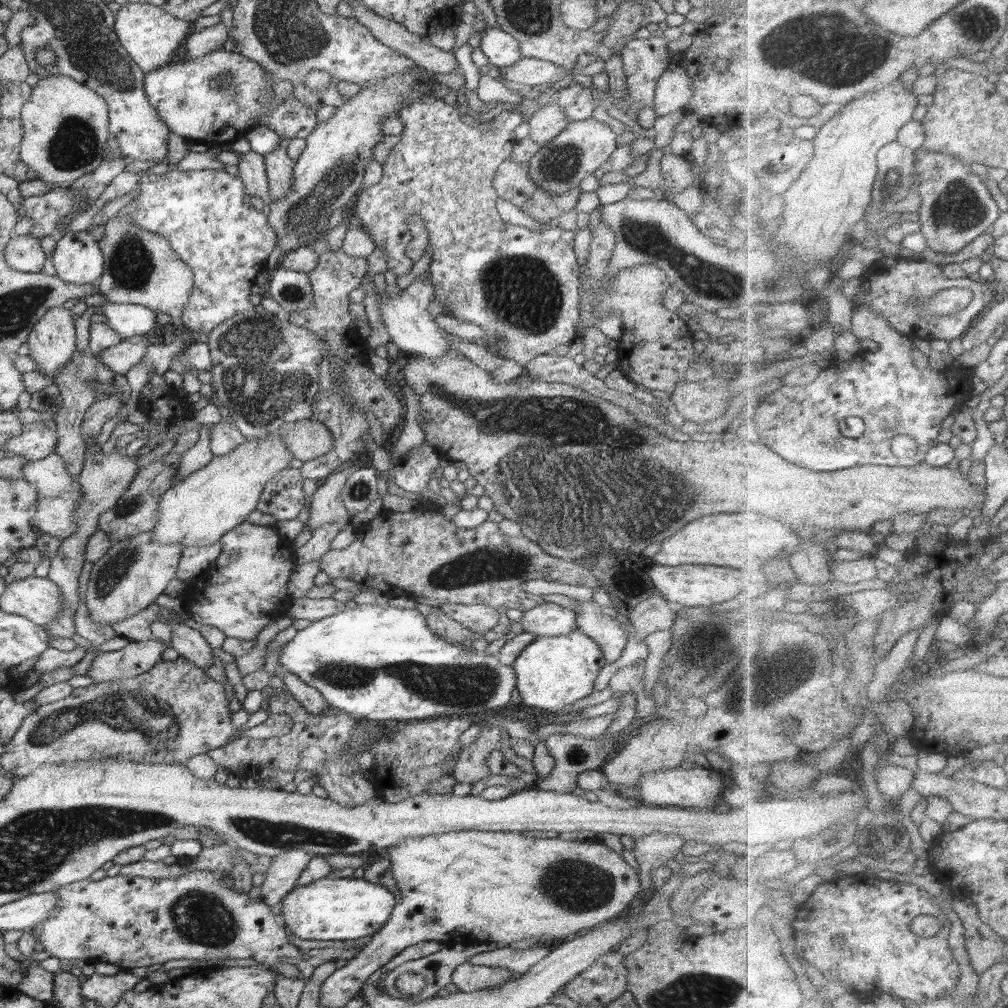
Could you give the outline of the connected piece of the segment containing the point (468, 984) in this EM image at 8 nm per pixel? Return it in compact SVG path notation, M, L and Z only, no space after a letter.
M468 962L459 964L451 976L451 983L461 992L490 989L512 981L512 973L499 966L478 966Z

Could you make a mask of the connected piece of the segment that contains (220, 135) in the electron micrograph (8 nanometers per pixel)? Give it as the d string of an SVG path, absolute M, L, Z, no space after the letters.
M224 48L186 63L167 64L144 76L144 93L169 132L181 136L187 142L203 143L209 148L230 144L243 136L250 127L258 126L253 121L254 117L262 107L274 101L274 86L272 77L258 63L248 61L236 50L226 52Z

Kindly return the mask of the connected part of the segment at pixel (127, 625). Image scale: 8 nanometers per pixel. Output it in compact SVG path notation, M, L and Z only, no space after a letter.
M156 603L149 604L144 610L125 617L120 622L112 624L112 629L118 637L124 637L128 641L144 641L151 636L150 626L158 620L158 612L161 607Z

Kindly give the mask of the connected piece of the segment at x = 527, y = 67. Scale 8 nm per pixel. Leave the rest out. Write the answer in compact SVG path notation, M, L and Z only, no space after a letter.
M522 58L518 64L510 66L510 68L499 68L504 77L504 85L509 87L512 83L530 86L544 86L546 84L553 84L561 79L568 79L568 74L562 67L540 61L537 59Z

